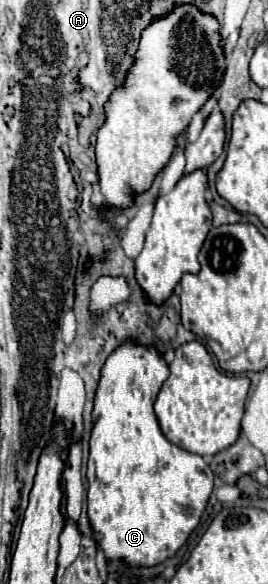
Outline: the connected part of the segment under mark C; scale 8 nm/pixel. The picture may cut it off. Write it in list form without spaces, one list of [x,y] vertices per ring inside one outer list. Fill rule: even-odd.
[[[122,342],[104,362],[94,396],[90,458],[88,458],[88,516],[94,530],[102,532],[100,548],[106,558],[124,558],[128,564],[154,566],[174,556],[200,522],[212,492],[212,472],[202,456],[172,444],[160,430],[152,404],[170,370],[154,346]]]

